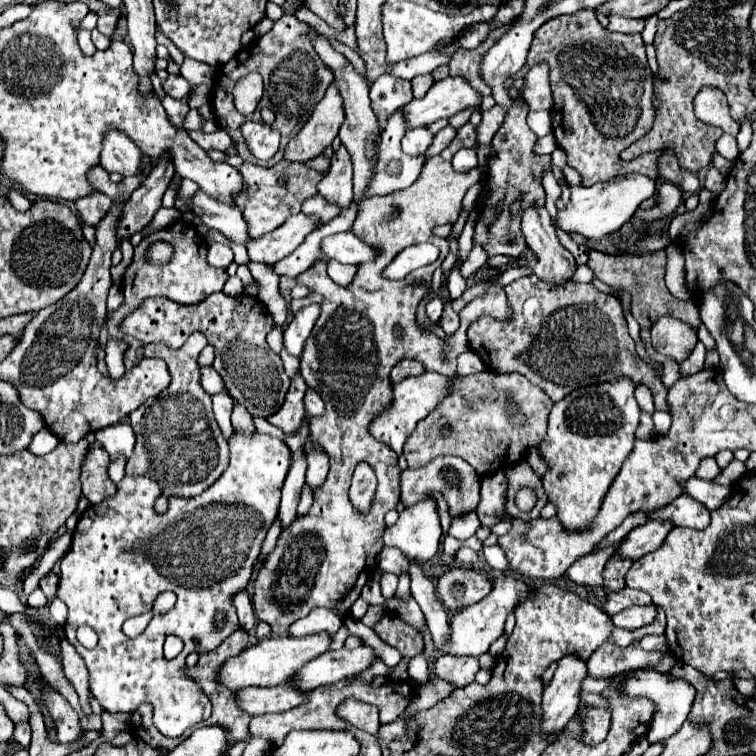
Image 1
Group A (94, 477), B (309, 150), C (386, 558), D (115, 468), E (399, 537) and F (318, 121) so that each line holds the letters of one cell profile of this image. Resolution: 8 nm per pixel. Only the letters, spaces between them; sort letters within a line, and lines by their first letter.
A
B F
C
D
E

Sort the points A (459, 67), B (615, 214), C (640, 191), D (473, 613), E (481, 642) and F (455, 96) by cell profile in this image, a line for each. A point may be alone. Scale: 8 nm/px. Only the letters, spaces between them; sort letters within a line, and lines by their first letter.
A
B C
D E
F

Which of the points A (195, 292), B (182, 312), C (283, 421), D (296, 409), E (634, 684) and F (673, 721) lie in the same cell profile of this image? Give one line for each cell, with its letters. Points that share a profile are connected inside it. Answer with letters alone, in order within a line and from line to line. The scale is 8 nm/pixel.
A
B
C D
E F

